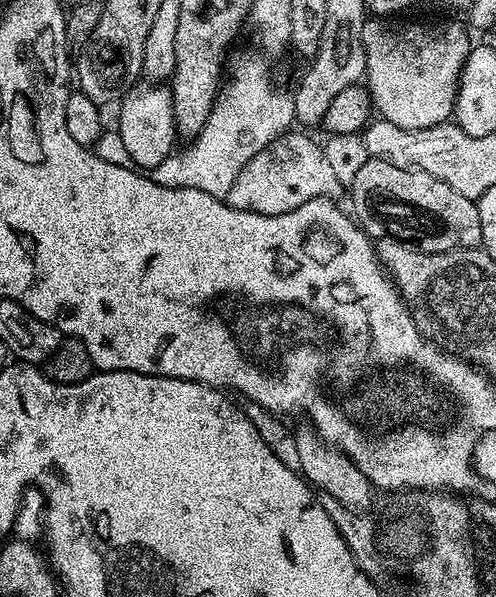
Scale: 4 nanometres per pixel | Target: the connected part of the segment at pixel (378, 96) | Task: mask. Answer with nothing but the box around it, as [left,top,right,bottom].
[361,17,472,129]

